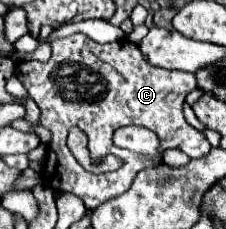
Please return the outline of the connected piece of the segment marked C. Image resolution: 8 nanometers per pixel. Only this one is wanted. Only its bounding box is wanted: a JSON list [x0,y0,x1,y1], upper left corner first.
[16,33,210,209]

